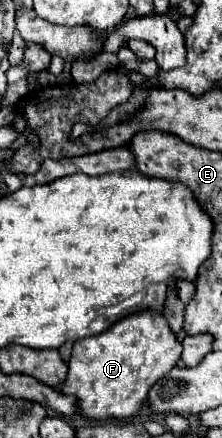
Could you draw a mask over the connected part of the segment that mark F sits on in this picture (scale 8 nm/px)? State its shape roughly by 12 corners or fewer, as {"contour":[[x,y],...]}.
{"contour":[[164,313],[74,343],[62,391],[124,419],[176,367]]}

